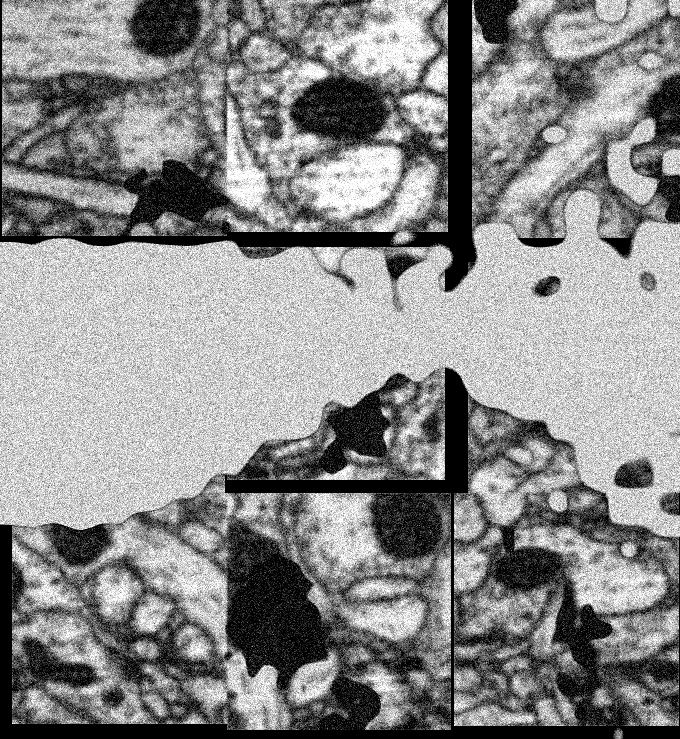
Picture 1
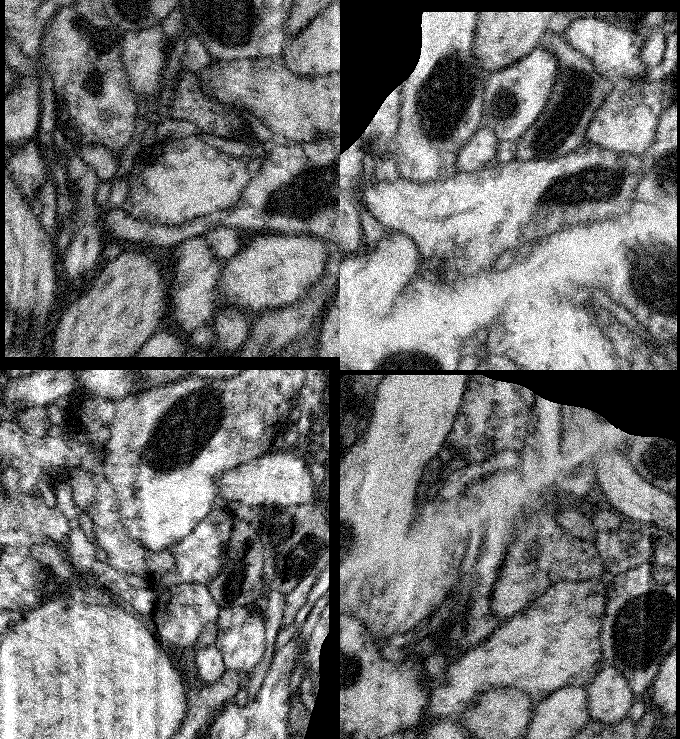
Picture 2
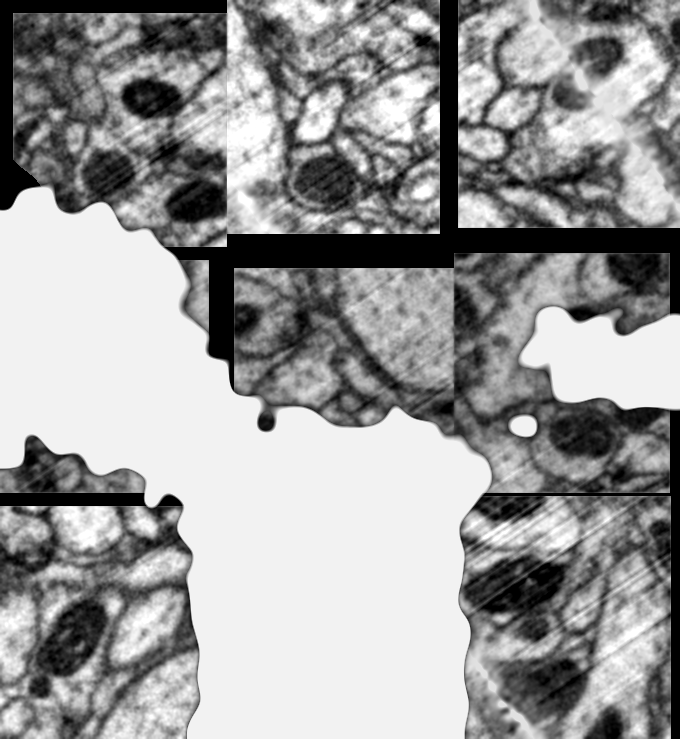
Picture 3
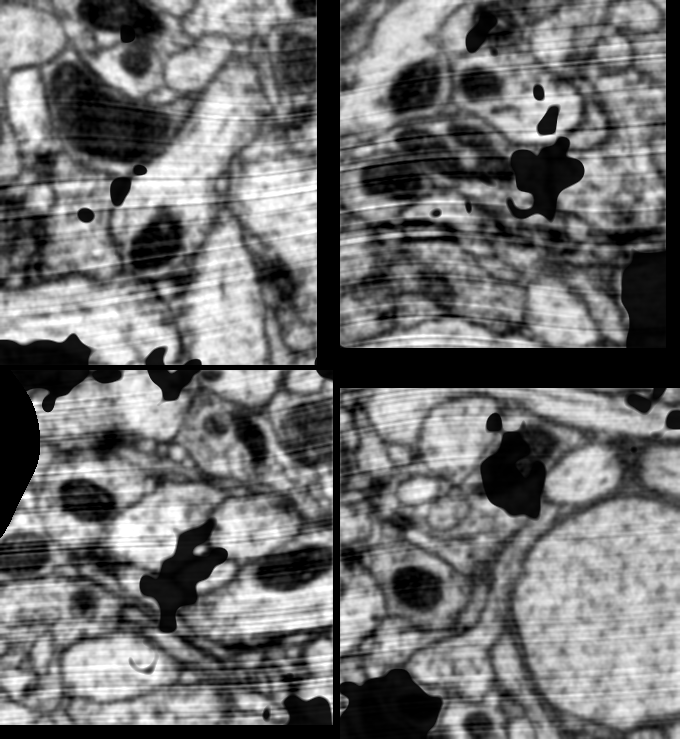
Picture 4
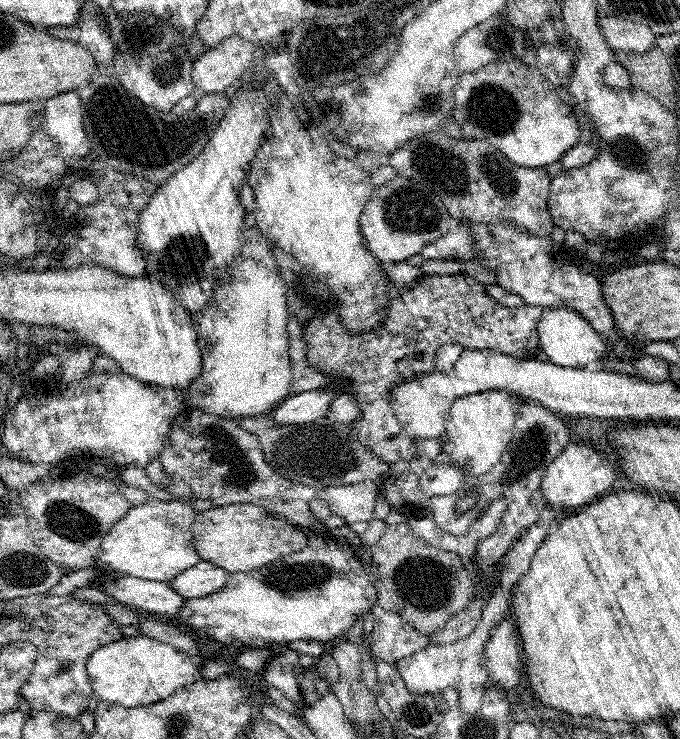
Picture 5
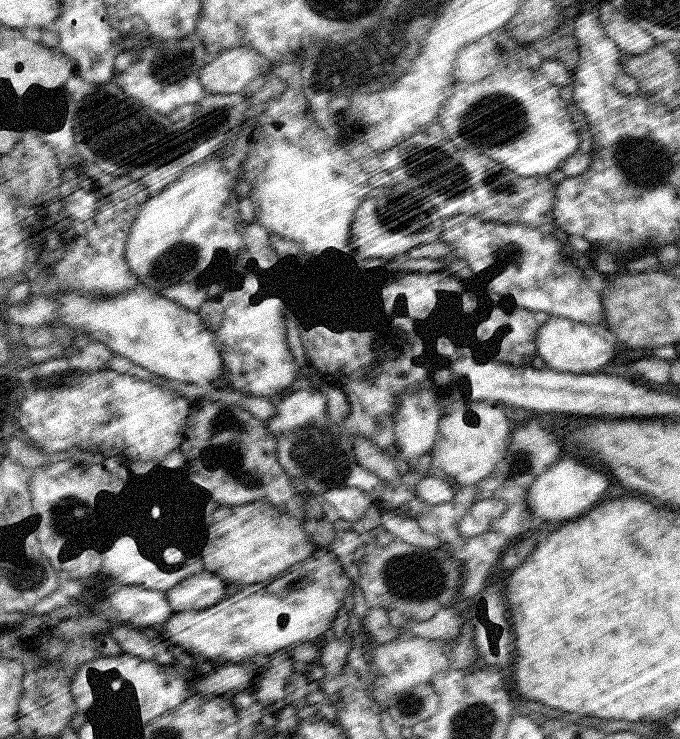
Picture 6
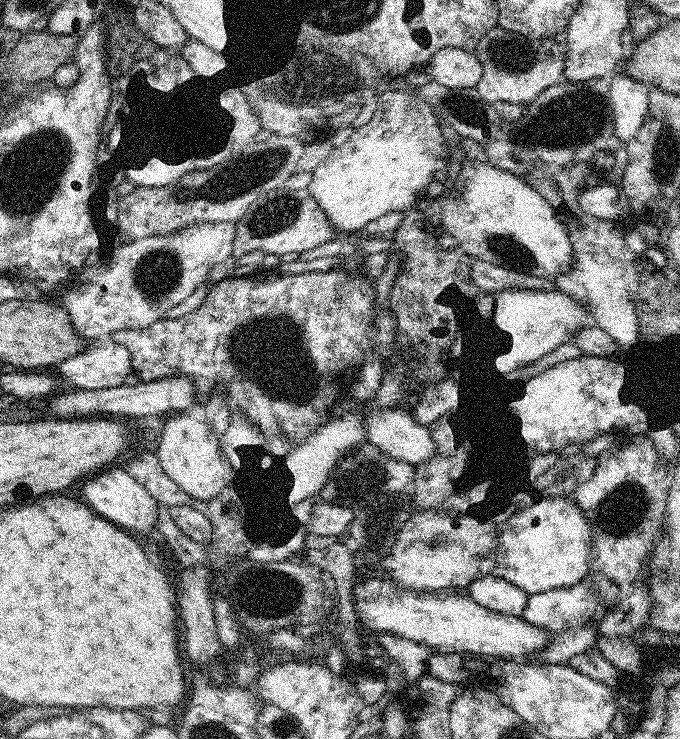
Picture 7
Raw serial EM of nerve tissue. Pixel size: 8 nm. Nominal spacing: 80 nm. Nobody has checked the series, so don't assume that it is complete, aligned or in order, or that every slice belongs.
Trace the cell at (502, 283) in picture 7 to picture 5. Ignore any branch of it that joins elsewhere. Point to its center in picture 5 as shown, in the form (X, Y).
(193, 298)

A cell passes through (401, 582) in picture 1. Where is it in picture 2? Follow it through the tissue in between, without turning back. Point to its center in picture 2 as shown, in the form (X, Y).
(310, 1)

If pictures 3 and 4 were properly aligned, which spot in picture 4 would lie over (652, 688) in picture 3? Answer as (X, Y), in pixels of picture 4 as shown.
(229, 173)

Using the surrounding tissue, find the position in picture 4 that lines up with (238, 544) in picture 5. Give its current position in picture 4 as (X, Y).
(247, 537)

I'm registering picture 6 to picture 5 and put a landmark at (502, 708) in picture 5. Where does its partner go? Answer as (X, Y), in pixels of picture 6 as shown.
(498, 694)

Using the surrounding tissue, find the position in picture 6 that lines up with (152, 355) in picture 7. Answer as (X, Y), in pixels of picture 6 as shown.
(510, 342)

